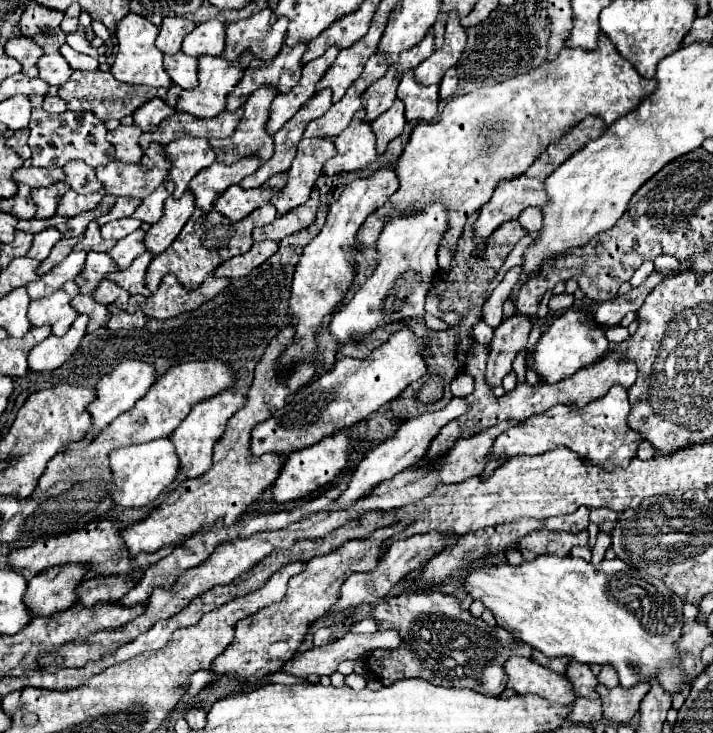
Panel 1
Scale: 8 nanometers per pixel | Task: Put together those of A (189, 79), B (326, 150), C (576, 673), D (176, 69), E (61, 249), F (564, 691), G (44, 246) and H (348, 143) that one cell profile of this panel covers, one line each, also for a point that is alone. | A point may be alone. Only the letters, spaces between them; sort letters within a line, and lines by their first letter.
A D
B
C
E
F
G
H

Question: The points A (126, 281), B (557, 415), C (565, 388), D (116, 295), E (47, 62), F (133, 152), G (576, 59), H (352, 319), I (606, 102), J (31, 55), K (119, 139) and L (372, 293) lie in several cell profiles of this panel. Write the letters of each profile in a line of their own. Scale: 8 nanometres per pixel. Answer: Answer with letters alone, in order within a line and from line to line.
A
B
C
D
E
F K
G I
H L
J

